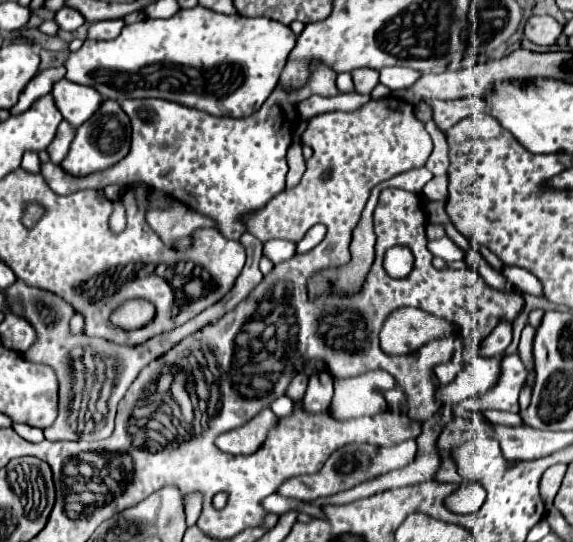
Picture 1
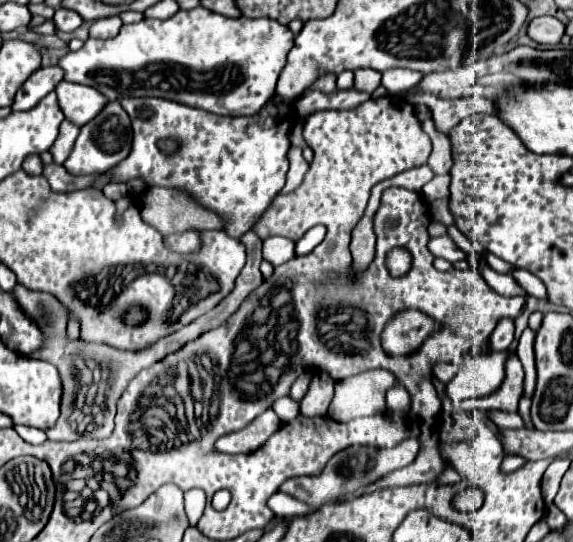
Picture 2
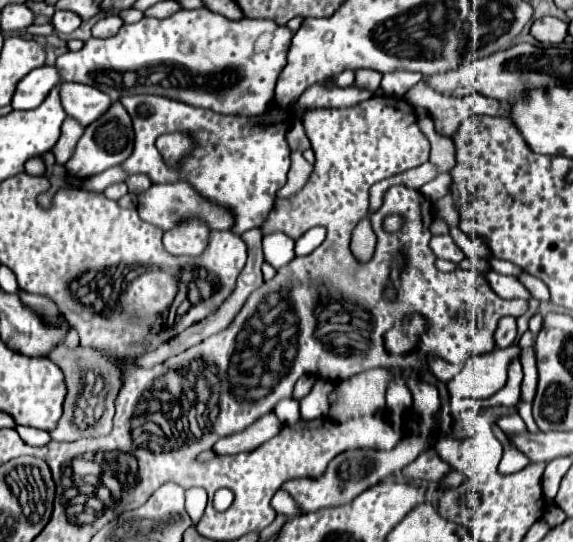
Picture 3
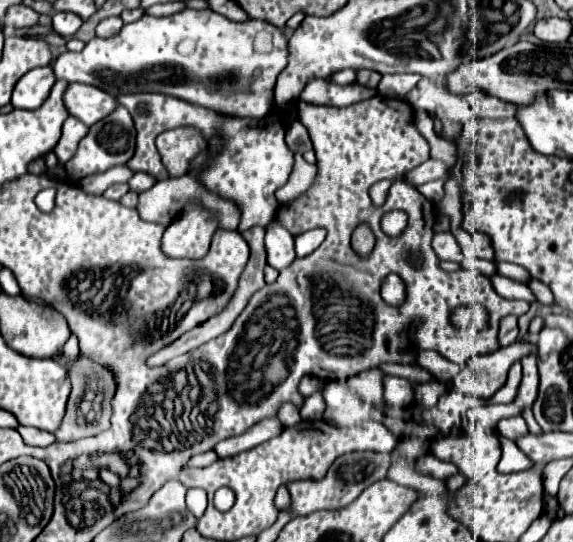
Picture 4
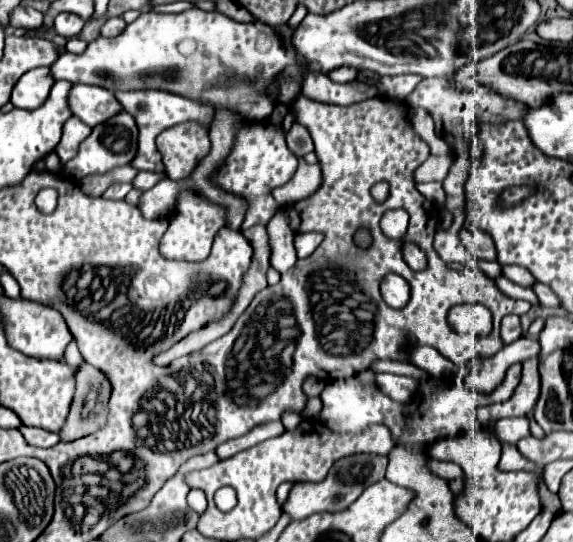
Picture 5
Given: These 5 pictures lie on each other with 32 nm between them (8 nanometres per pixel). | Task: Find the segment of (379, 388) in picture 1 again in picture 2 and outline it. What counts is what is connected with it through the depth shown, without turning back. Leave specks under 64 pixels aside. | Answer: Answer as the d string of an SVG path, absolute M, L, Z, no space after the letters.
M368 370L358 376L336 381L328 416L340 422L354 418L353 398L356 416L364 412L370 416L386 411L386 390L392 388L394 382L396 378L388 370Z

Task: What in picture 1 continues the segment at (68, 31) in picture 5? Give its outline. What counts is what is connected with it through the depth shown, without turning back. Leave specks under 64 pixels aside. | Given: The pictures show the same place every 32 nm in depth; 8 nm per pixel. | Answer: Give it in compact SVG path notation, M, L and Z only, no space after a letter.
M64 6L58 14L56 14L56 22L60 24L60 28L62 30L76 30L78 26L82 26L86 20L84 20L84 16L78 12L78 10L74 10L74 8L70 8L70 6Z

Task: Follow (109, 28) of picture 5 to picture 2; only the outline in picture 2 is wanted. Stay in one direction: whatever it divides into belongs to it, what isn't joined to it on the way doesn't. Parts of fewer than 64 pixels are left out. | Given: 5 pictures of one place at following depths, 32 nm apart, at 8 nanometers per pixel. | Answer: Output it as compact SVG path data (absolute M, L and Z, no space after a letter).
M112 16L112 18L104 18L104 20L96 20L92 26L90 26L90 38L112 38L120 32L122 28L122 20L118 16Z

